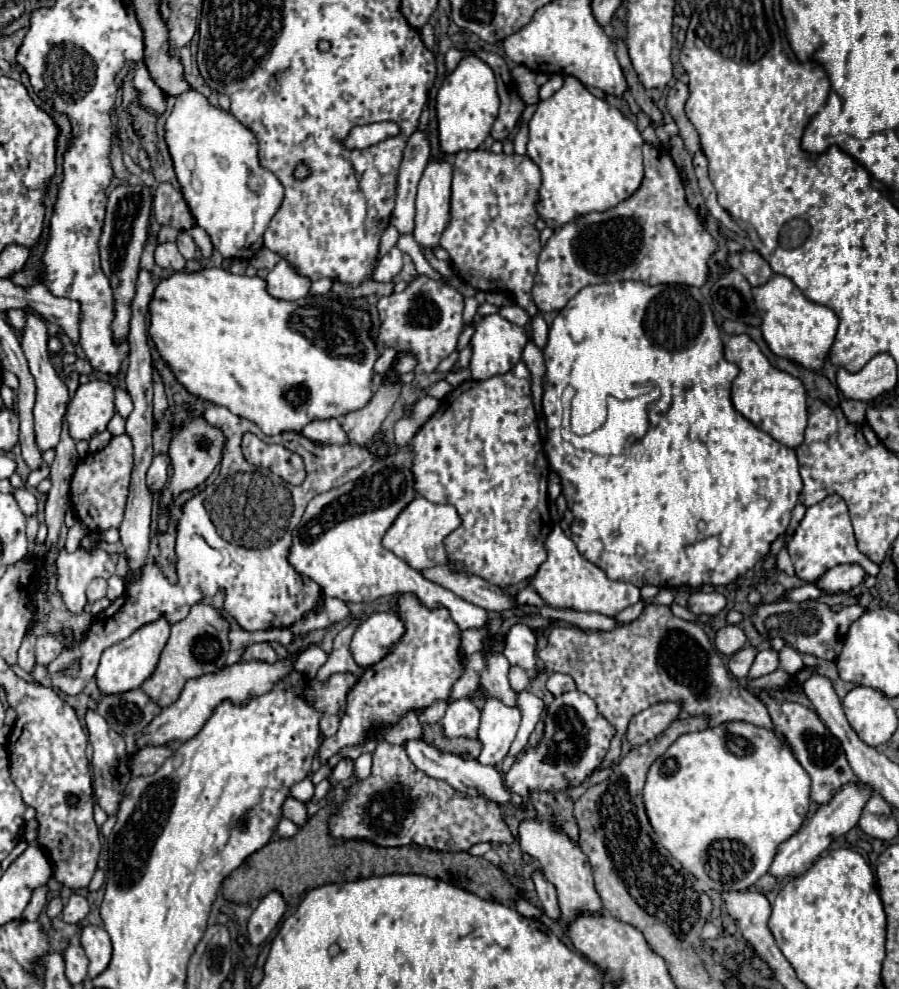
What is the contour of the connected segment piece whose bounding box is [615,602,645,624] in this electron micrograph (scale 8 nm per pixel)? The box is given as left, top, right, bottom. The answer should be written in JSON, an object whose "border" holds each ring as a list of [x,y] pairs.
{"border":[[[637,602],[637,604],[633,604],[633,606],[629,606],[627,610],[621,610],[617,616],[615,616],[615,620],[619,622],[619,624],[627,624],[627,622],[633,622],[639,614],[641,614],[641,610],[645,608],[645,604],[643,602]]]}

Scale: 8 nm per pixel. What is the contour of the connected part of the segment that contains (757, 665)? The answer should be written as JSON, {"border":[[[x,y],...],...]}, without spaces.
{"border":[[[771,648],[761,650],[761,652],[757,652],[755,662],[753,662],[751,670],[749,670],[749,678],[759,678],[759,676],[765,676],[765,674],[771,674],[777,668],[779,668],[777,652],[771,650]]]}

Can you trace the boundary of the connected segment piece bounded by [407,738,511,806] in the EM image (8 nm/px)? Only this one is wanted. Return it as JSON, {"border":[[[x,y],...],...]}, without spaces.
{"border":[[[409,740],[407,742],[407,754],[409,758],[413,760],[413,764],[423,770],[425,774],[433,776],[433,778],[439,778],[439,780],[445,780],[447,784],[451,784],[455,790],[467,794],[467,796],[483,796],[487,800],[493,800],[497,804],[509,804],[511,802],[511,794],[505,790],[503,786],[503,778],[501,778],[501,772],[493,766],[481,766],[477,760],[465,760],[461,756],[455,756],[455,754],[447,754],[447,752],[439,752],[435,746],[431,744],[425,744],[421,740]]]}

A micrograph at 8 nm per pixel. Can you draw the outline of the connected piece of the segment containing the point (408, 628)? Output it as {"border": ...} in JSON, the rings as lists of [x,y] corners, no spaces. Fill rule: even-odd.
{"border":[[[401,594],[397,600],[397,616],[405,624],[405,632],[389,650],[389,654],[379,660],[367,672],[367,682],[357,682],[349,696],[347,708],[339,722],[337,734],[325,738],[319,746],[317,758],[327,762],[333,754],[343,748],[357,746],[367,740],[367,734],[373,728],[387,724],[397,724],[403,714],[431,706],[437,700],[447,700],[451,686],[463,674],[463,656],[461,656],[461,630],[455,626],[447,610],[431,610],[423,606],[413,594]]]}

